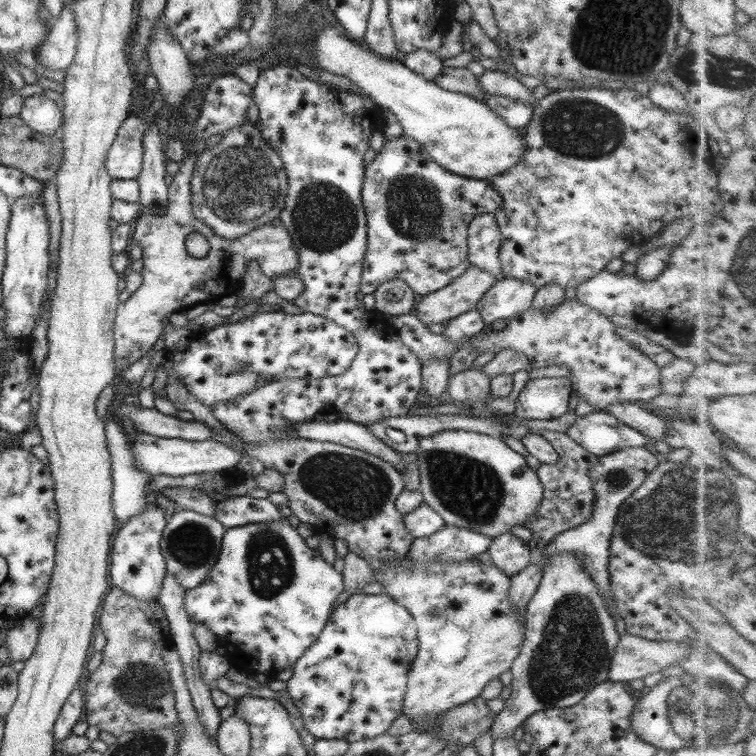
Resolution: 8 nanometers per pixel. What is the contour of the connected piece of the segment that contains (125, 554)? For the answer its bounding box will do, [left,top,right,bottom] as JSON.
[108,503,166,601]

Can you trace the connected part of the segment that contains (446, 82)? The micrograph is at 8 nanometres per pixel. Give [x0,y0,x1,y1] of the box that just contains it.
[433,67,488,102]

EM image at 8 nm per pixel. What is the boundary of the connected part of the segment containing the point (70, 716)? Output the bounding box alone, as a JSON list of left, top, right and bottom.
[52,686,84,755]

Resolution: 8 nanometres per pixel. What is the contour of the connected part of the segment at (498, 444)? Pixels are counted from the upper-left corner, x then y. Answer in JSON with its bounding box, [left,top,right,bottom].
[415,430,541,538]

